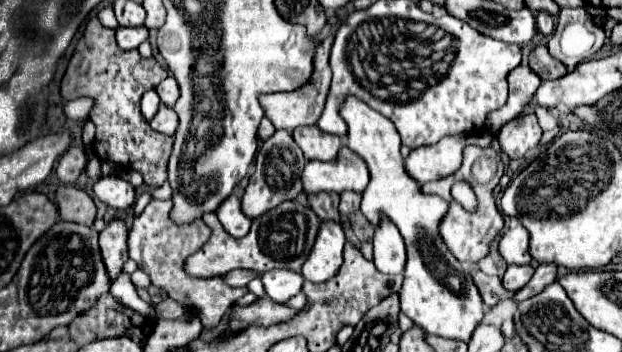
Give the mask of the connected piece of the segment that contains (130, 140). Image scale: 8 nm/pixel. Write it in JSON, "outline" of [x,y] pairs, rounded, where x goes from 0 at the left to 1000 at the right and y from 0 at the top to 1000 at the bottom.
{"outline":[[[156,51],[140,63],[133,108],[124,119],[111,193],[98,233],[98,273],[121,284],[130,273],[153,278],[153,301],[143,324],[156,358],[153,438],[162,455],[178,455],[198,477],[211,477],[230,494],[236,528],[259,528],[268,511],[268,460],[278,426],[278,392],[249,375],[227,330],[227,273],[249,250],[268,205],[249,176],[249,165],[227,165],[223,148],[201,148],[188,131],[178,80],[169,80]]]}

